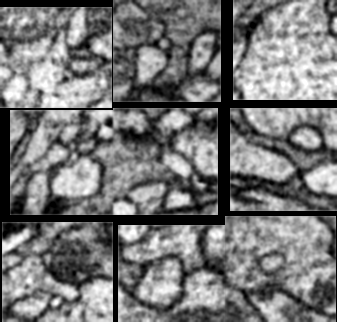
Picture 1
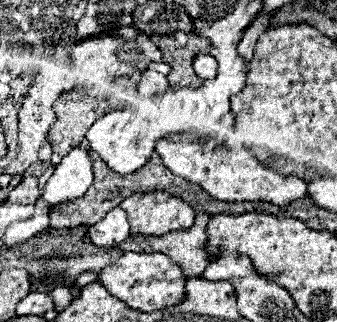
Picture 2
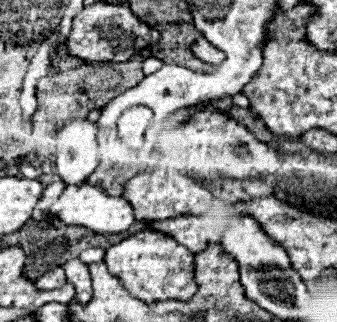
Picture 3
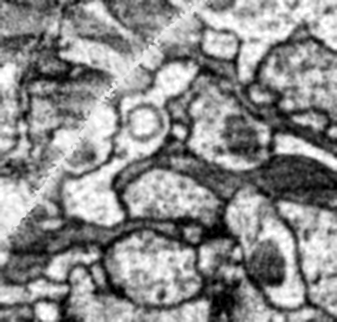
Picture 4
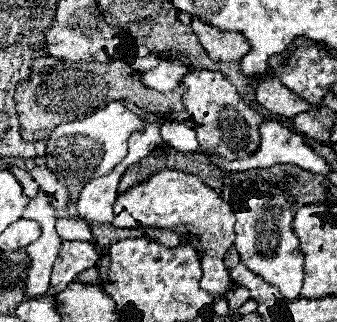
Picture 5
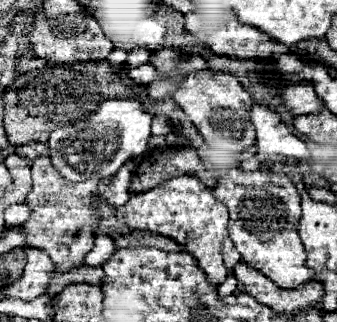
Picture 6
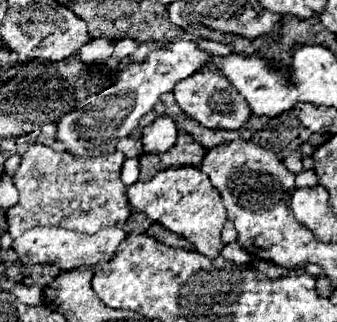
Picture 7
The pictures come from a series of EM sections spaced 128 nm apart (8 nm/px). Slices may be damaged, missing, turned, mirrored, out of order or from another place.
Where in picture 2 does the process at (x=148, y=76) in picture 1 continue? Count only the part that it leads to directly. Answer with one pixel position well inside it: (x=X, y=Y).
(x=151, y=82)

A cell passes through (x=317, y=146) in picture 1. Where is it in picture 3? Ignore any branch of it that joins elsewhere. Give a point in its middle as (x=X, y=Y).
(x=320, y=140)

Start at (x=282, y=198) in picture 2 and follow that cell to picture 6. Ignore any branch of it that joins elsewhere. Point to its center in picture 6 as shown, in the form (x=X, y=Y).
(x=218, y=106)

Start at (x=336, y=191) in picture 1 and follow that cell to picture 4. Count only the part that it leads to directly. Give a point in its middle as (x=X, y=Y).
(x=286, y=144)

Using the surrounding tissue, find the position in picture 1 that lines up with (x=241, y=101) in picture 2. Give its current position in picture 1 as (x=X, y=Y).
(x=248, y=75)

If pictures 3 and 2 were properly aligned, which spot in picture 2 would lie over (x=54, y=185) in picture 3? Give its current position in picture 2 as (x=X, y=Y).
(x=49, y=203)

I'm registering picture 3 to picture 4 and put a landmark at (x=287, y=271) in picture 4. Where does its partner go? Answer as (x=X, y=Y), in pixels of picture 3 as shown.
(x=292, y=273)

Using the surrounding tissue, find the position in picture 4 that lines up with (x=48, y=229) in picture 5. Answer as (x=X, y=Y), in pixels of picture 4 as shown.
(x=47, y=222)

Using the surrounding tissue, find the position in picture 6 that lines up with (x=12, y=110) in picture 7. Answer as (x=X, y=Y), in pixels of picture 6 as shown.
(x=27, y=118)

